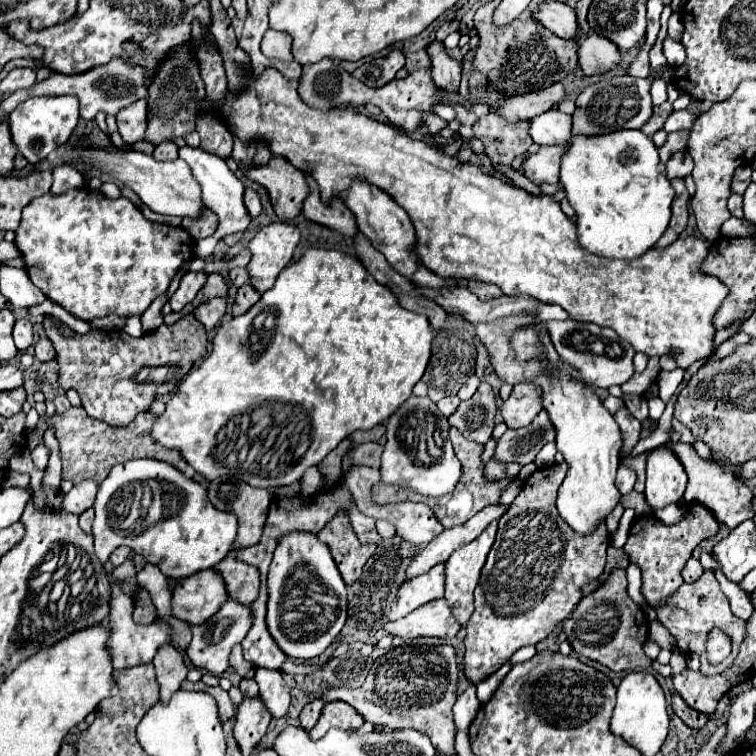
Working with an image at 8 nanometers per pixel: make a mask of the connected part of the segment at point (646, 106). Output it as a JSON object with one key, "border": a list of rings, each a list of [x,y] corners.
{"border":[[[622,75],[604,77],[602,81],[586,87],[576,97],[576,111],[572,113],[572,133],[594,137],[620,129],[640,129],[648,121],[648,117],[652,117],[650,85],[650,79],[632,79],[628,75]]]}

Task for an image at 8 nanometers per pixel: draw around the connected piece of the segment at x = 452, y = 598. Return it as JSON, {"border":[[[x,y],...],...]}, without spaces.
{"border":[[[492,521],[488,529],[472,543],[456,549],[446,561],[446,591],[444,599],[454,611],[454,617],[466,625],[474,613],[474,587],[480,579],[488,549],[492,547],[498,521]]]}

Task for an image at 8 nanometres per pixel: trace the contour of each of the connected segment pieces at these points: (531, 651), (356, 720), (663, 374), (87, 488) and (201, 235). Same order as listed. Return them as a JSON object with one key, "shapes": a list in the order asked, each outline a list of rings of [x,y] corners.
{"shapes":[[[[522,647],[518,649],[512,657],[510,657],[510,665],[518,665],[518,663],[524,663],[528,659],[532,659],[536,655],[536,649],[534,647]]],[[[332,701],[324,705],[324,711],[320,715],[320,721],[314,725],[314,729],[308,733],[310,739],[320,739],[330,727],[340,727],[340,729],[360,729],[364,723],[362,715],[350,707],[344,701]]],[[[674,369],[674,371],[660,371],[660,377],[658,377],[658,397],[666,403],[674,391],[678,389],[678,385],[682,383],[682,375],[684,375],[684,369]]],[[[90,479],[74,485],[72,491],[64,495],[64,509],[70,513],[76,513],[76,515],[84,513],[94,503],[96,489],[98,489],[98,485]]],[[[204,211],[204,215],[200,219],[182,219],[182,227],[192,233],[190,237],[198,239],[206,239],[210,235],[214,235],[218,227],[218,217],[212,211]]]]}

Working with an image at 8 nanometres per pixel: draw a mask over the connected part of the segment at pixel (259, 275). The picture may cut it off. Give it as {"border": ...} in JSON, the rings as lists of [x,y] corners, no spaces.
{"border":[[[272,223],[256,233],[256,237],[248,243],[252,259],[248,263],[250,285],[264,293],[268,291],[280,271],[292,259],[294,247],[300,241],[300,231],[290,223]]]}

